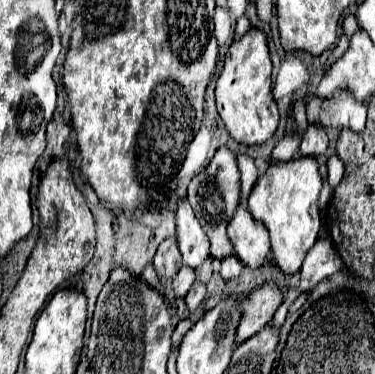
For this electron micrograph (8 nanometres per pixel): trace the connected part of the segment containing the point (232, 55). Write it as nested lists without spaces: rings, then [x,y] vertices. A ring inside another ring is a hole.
[[[250,28],[240,40],[234,40],[226,52],[224,68],[216,82],[216,106],[230,136],[242,144],[262,144],[274,136],[278,126],[278,106],[272,98],[272,62],[266,34]]]

